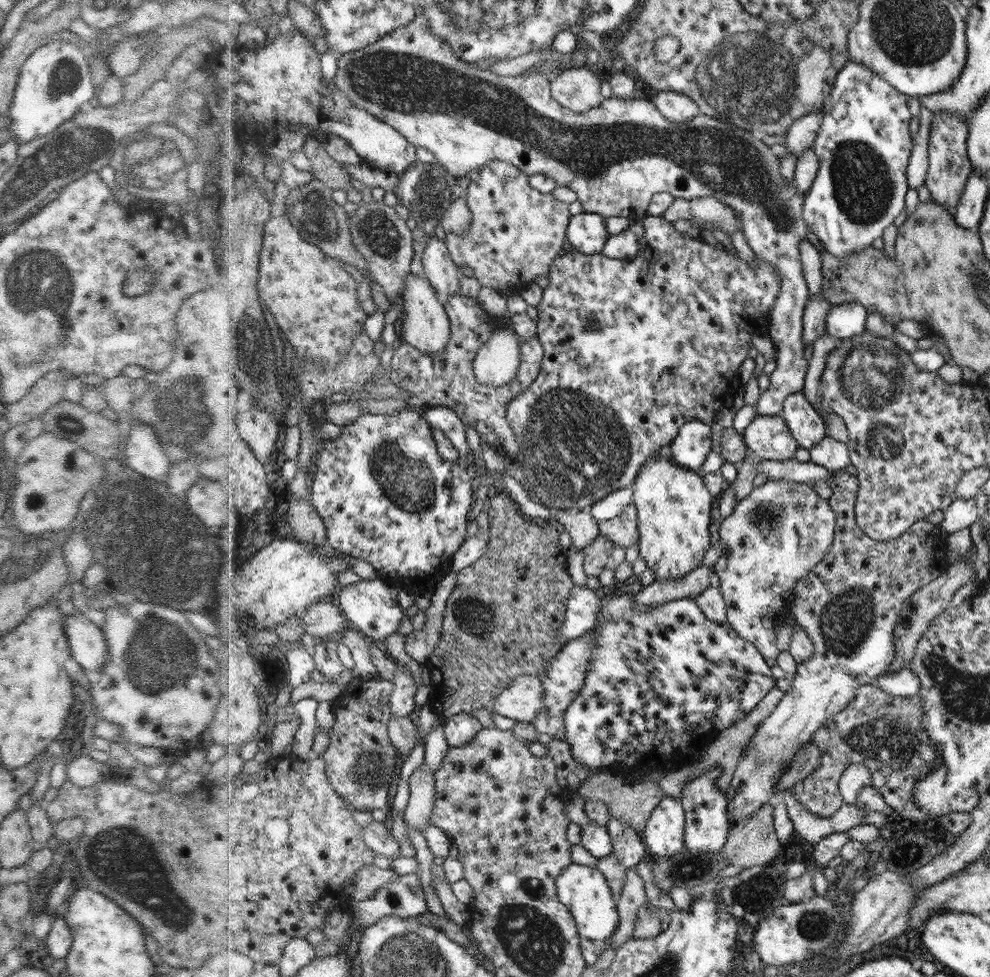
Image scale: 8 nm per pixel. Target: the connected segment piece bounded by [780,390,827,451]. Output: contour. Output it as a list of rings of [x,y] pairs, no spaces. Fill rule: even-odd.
[[[802,391],[786,398],[780,416],[787,422],[799,447],[810,451],[827,436],[827,430],[824,429],[818,412],[806,402]]]

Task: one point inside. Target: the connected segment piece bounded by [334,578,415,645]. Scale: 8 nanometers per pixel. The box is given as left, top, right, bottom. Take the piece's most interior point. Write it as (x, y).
(373, 606)

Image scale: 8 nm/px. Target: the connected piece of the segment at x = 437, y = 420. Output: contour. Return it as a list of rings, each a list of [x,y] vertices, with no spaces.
[[[425,406],[422,409],[424,418],[430,421],[433,428],[440,428],[455,446],[462,453],[462,461],[466,465],[472,465],[474,462],[472,448],[468,444],[468,436],[466,436],[466,423],[464,420],[452,410],[452,407],[432,407]]]

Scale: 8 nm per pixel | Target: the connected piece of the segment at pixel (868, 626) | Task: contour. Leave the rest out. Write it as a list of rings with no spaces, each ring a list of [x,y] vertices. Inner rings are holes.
[[[834,470],[831,472],[833,474],[833,479],[829,484],[832,495],[828,498],[828,502],[831,505],[831,508],[834,509],[836,515],[836,528],[835,528],[835,539],[829,551],[825,554],[825,558],[821,560],[819,564],[808,576],[805,576],[803,580],[800,580],[793,591],[793,596],[790,604],[790,611],[795,616],[797,624],[801,626],[806,632],[815,645],[815,654],[811,656],[810,659],[800,662],[797,664],[796,675],[792,677],[792,687],[788,690],[782,700],[778,703],[776,709],[765,718],[759,724],[759,727],[752,737],[751,741],[748,743],[748,747],[744,749],[741,757],[739,758],[739,763],[734,771],[733,779],[731,780],[729,787],[727,788],[727,798],[730,801],[728,806],[733,810],[735,817],[740,822],[742,819],[747,819],[753,812],[759,811],[760,807],[763,807],[765,804],[770,802],[770,798],[776,794],[775,784],[779,779],[779,776],[787,769],[791,758],[795,755],[795,752],[806,743],[812,743],[812,735],[818,730],[818,728],[824,726],[831,718],[834,718],[839,712],[842,712],[855,698],[857,691],[860,686],[866,684],[873,684],[880,675],[888,673],[889,668],[894,660],[895,654],[895,626],[899,620],[900,611],[903,608],[903,604],[907,602],[908,598],[911,598],[916,591],[919,591],[922,587],[927,586],[933,580],[936,580],[944,571],[944,568],[947,566],[947,536],[941,531],[939,526],[934,526],[925,520],[916,522],[906,534],[901,535],[898,539],[892,540],[872,540],[868,537],[867,534],[863,532],[862,529],[858,527],[855,520],[854,514],[854,505],[857,499],[857,492],[859,489],[859,484],[857,478],[850,475],[846,470]]]

